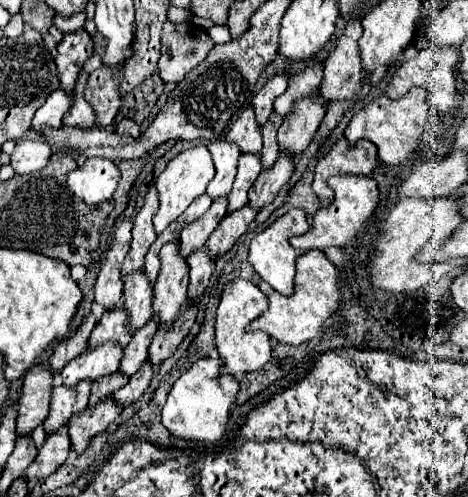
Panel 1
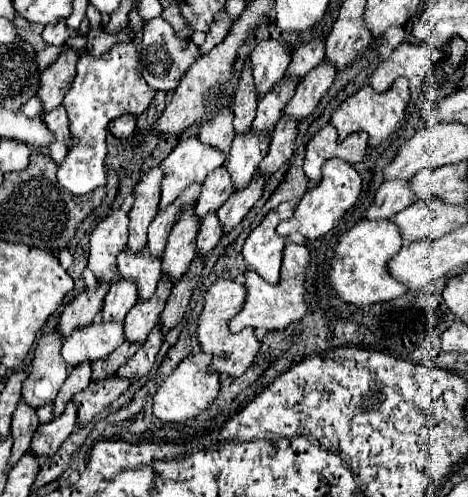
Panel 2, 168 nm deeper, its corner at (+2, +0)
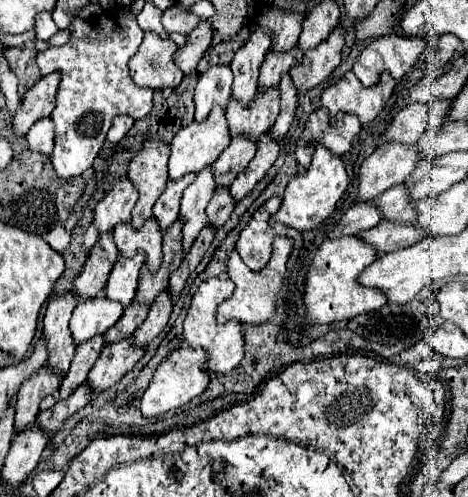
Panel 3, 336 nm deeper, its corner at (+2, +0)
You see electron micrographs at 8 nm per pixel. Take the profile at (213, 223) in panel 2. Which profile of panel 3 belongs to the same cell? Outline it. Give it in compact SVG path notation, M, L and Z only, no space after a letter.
M216 189L214 197L210 199L210 205L206 207L208 223L210 223L214 229L220 229L220 227L230 219L232 209L234 209L234 201L232 201L228 189Z

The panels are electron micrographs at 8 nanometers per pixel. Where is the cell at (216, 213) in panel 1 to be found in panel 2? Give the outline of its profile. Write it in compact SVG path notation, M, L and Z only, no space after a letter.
M218 167L210 177L206 177L202 185L202 193L196 201L196 215L206 217L210 211L218 211L218 207L234 193L234 185L230 179L230 173L222 167Z

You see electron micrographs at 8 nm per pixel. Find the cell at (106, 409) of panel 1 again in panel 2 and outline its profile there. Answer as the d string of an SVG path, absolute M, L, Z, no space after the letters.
M106 377L106 381L92 381L82 393L74 395L74 405L78 407L78 423L86 425L96 417L104 407L108 407L122 391L126 391L130 381L120 377Z

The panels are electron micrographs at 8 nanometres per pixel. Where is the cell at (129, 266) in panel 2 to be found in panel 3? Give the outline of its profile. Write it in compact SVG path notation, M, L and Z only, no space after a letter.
M154 219L138 231L130 229L130 223L118 225L114 229L114 243L124 257L134 257L138 251L144 251L150 273L158 273L162 263L162 231Z

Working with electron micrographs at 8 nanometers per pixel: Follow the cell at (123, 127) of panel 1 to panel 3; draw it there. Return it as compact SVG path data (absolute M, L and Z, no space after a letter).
M116 115L112 119L112 127L108 131L108 141L118 143L132 129L132 125L134 125L134 119L130 115Z

